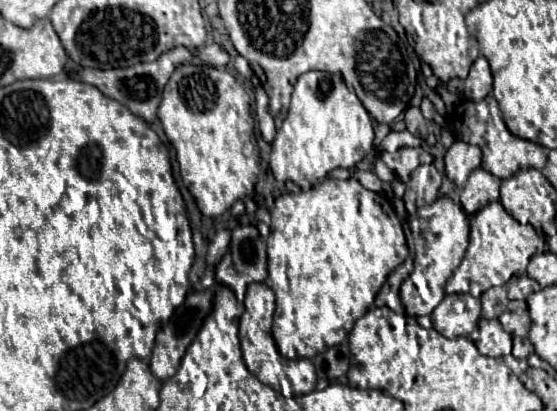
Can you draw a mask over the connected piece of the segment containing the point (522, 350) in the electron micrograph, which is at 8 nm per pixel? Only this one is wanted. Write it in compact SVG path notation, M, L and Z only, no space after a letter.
M514 337L514 349L512 349L512 355L514 355L516 359L527 360L530 353L534 353L534 347L532 343L530 343L526 337L522 337L522 339Z

